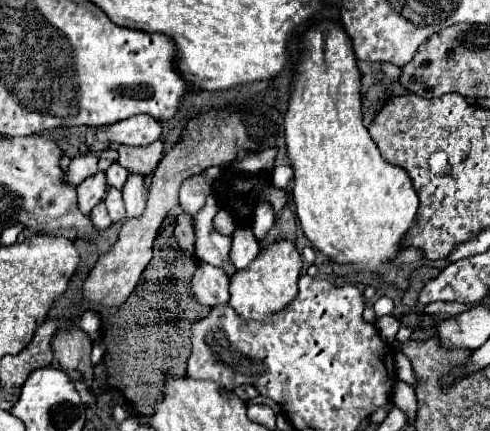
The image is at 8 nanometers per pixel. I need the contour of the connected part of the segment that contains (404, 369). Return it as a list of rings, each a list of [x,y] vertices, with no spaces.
[[[401,352],[395,355],[395,374],[398,380],[408,382],[410,386],[414,386],[414,374],[412,374],[412,366],[408,362],[408,358]]]

